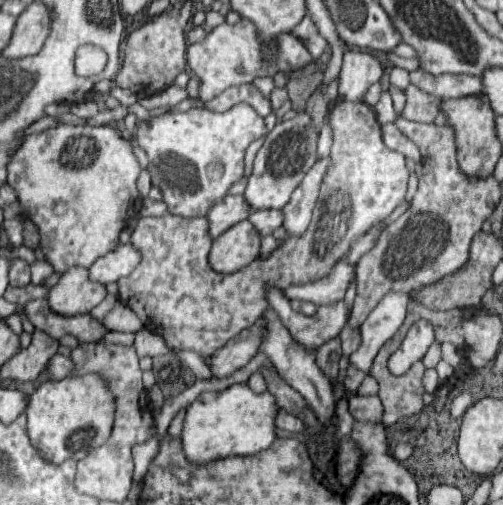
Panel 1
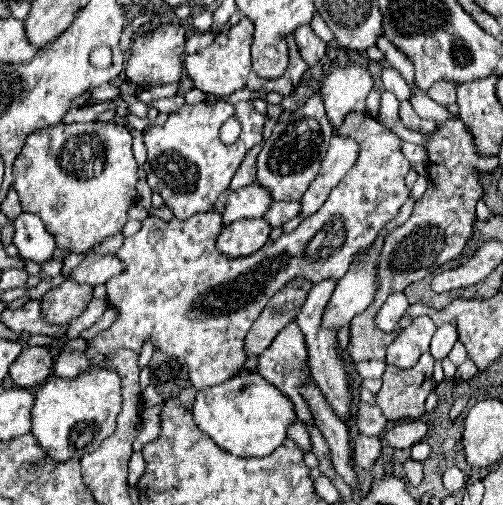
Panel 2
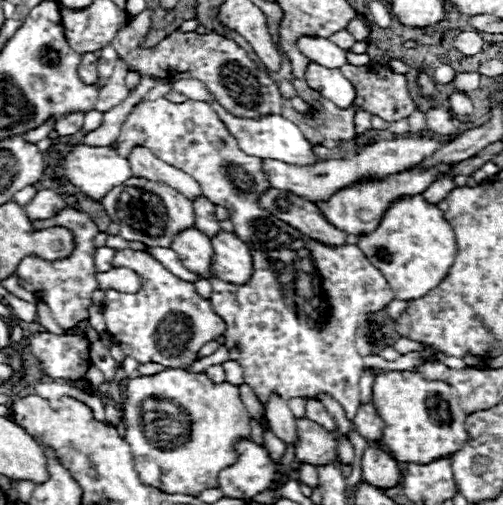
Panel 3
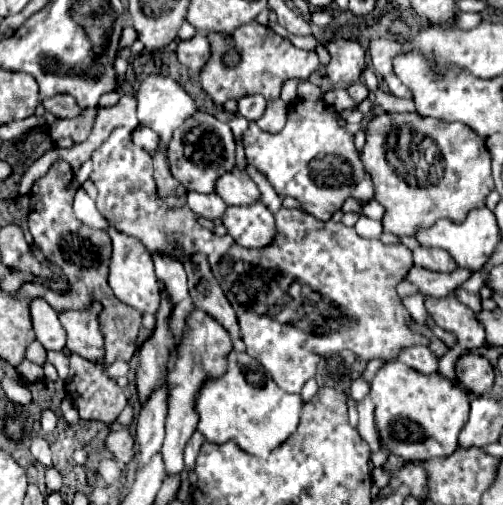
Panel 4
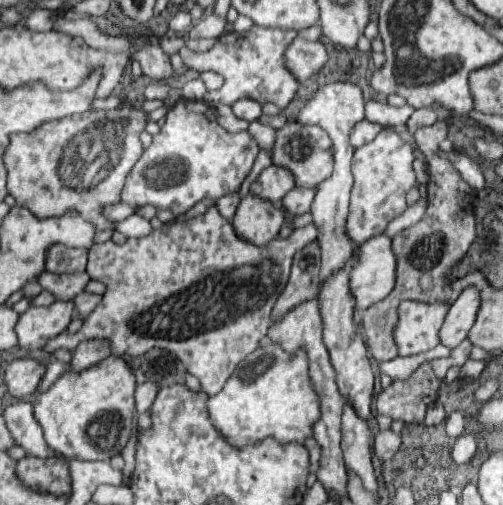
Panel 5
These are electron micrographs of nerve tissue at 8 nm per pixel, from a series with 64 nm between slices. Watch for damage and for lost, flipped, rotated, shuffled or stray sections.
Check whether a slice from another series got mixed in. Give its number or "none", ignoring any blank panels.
none

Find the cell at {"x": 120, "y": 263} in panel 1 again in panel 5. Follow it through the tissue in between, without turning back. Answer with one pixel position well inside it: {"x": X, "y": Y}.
{"x": 65, "y": 287}

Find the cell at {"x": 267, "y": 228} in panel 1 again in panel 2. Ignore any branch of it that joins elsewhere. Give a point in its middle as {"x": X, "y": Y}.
{"x": 280, "y": 213}

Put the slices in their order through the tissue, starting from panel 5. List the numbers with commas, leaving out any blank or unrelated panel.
5, 4, 3, 2, 1

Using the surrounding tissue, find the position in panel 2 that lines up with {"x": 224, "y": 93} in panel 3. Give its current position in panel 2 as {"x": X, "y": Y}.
{"x": 412, "y": 233}

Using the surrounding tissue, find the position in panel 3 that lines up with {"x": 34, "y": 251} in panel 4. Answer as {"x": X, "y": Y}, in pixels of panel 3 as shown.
{"x": 240, "y": 36}

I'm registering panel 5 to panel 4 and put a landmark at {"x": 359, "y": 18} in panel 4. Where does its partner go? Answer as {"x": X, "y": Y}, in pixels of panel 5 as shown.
{"x": 143, "y": 18}

